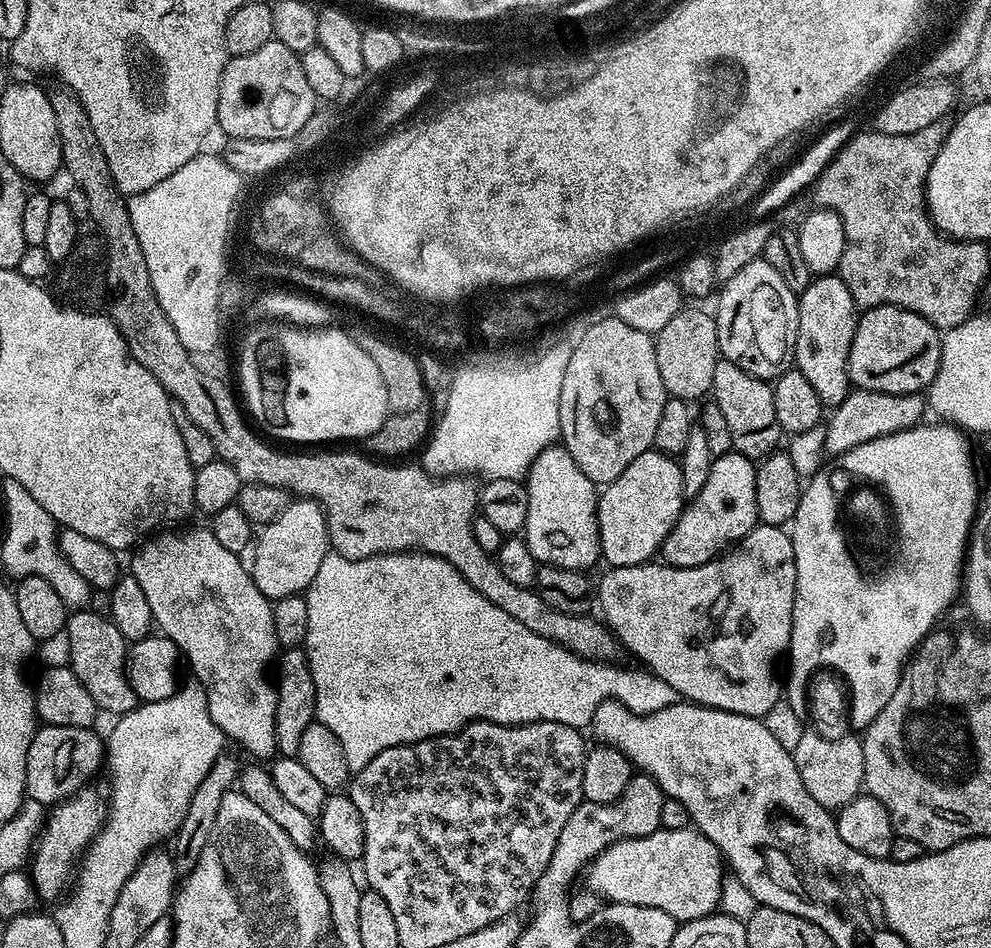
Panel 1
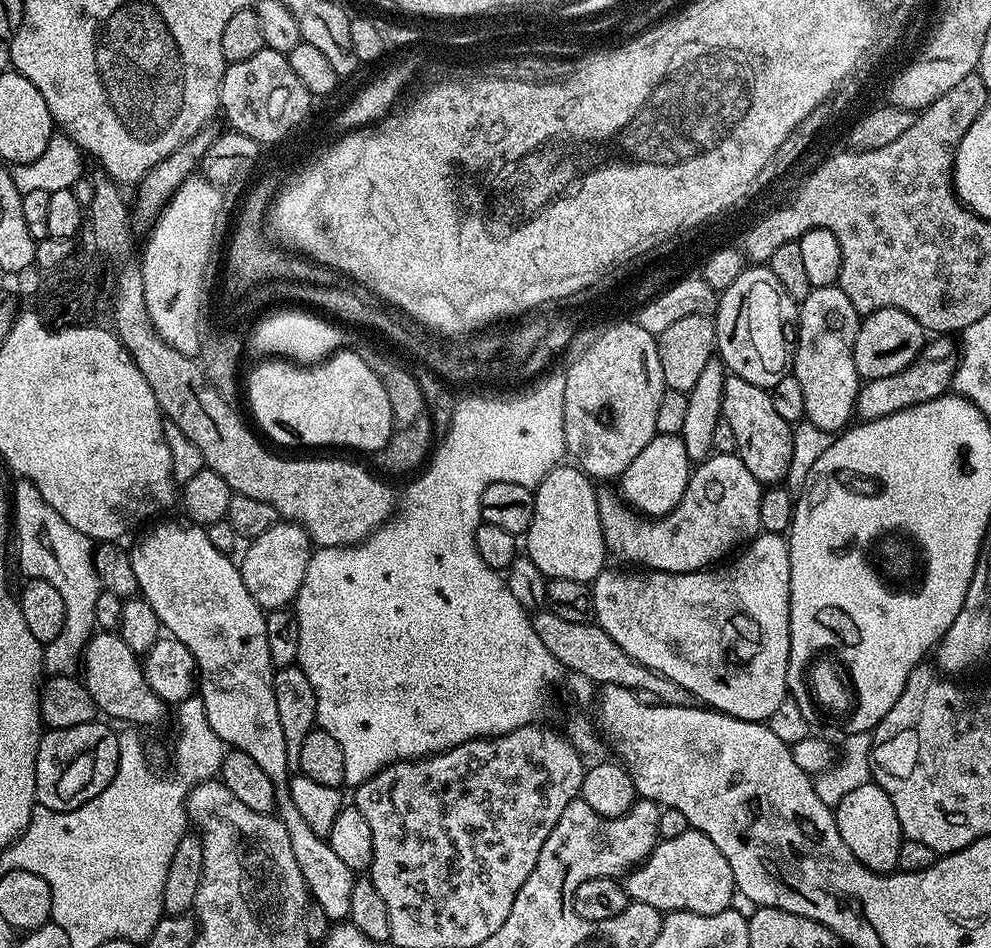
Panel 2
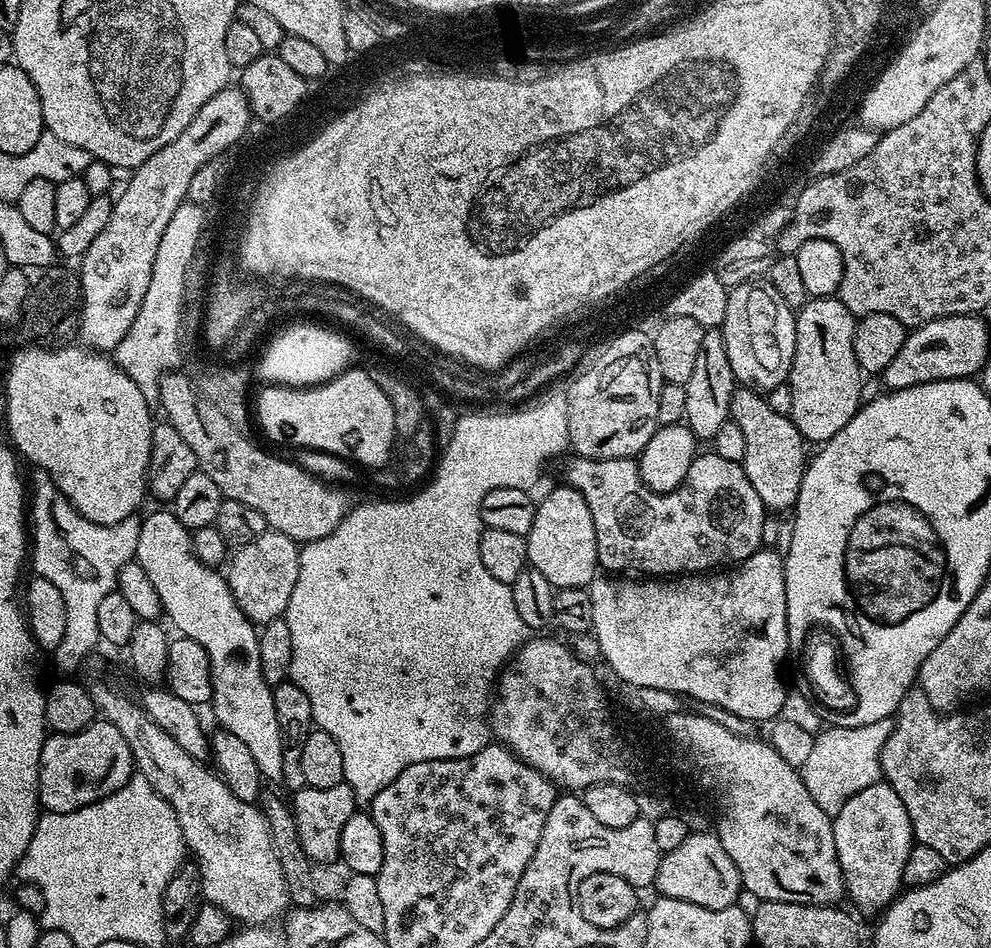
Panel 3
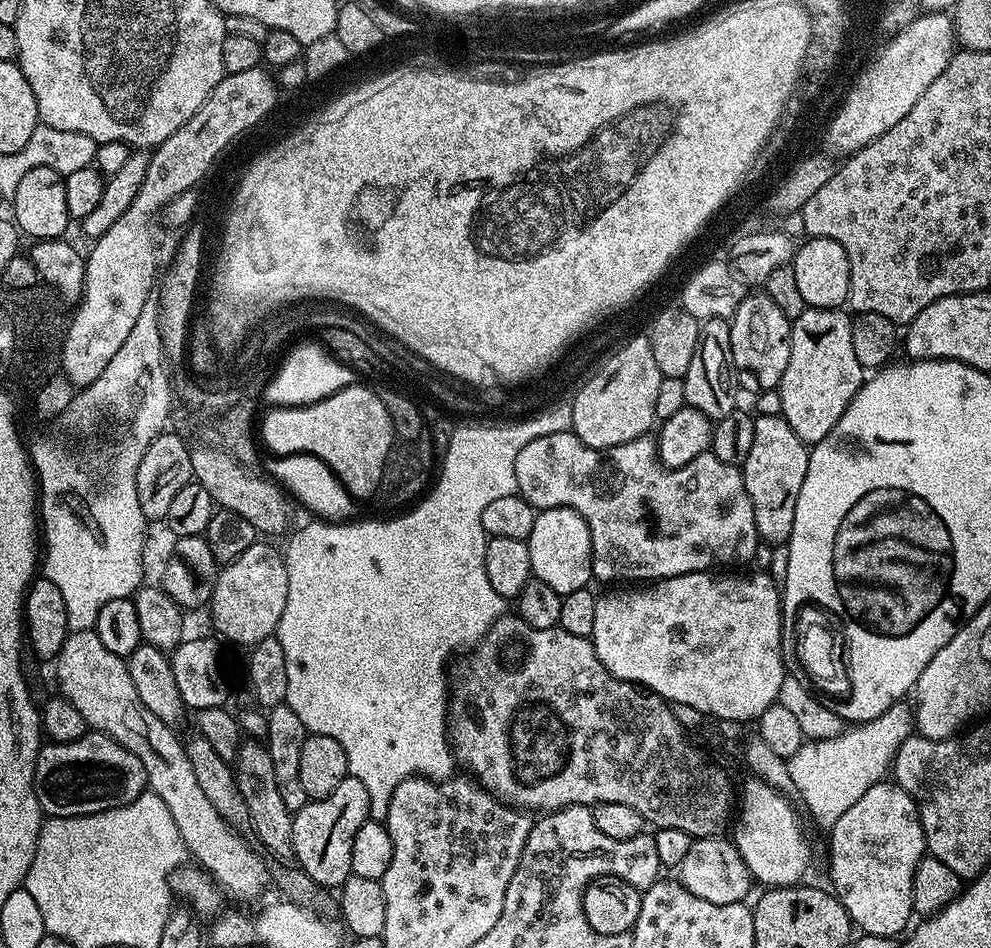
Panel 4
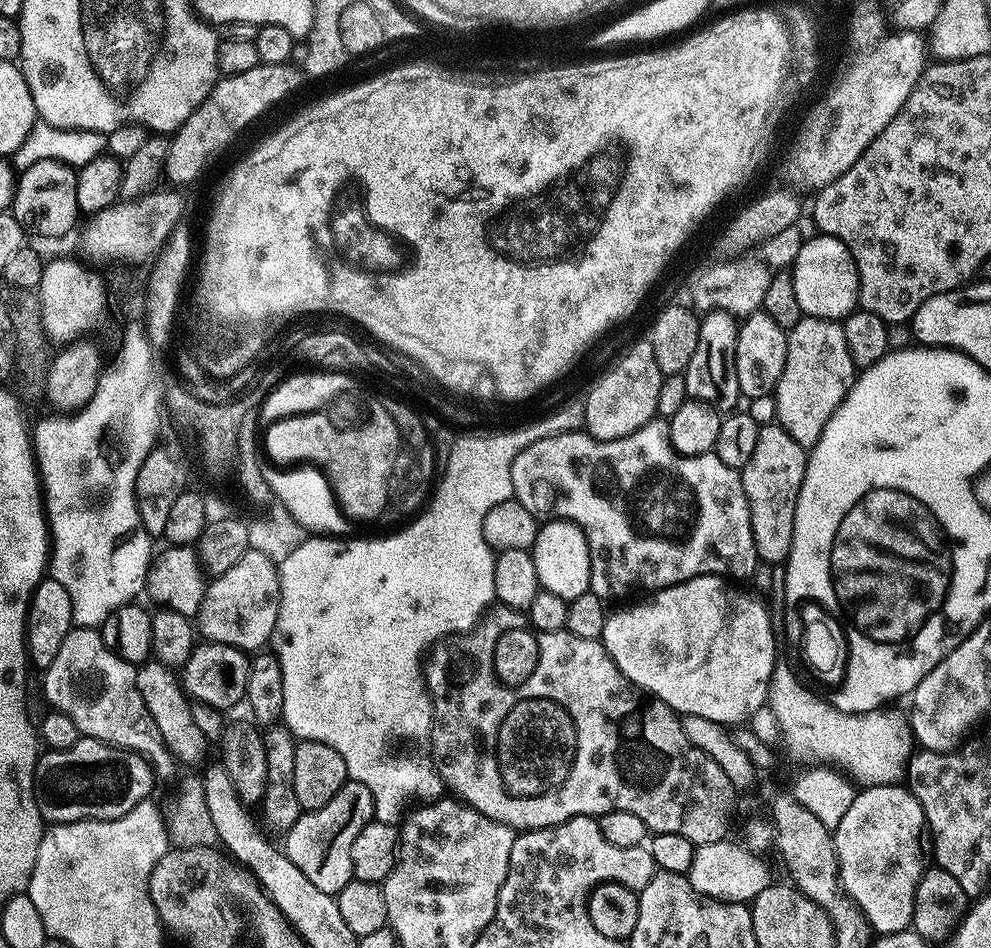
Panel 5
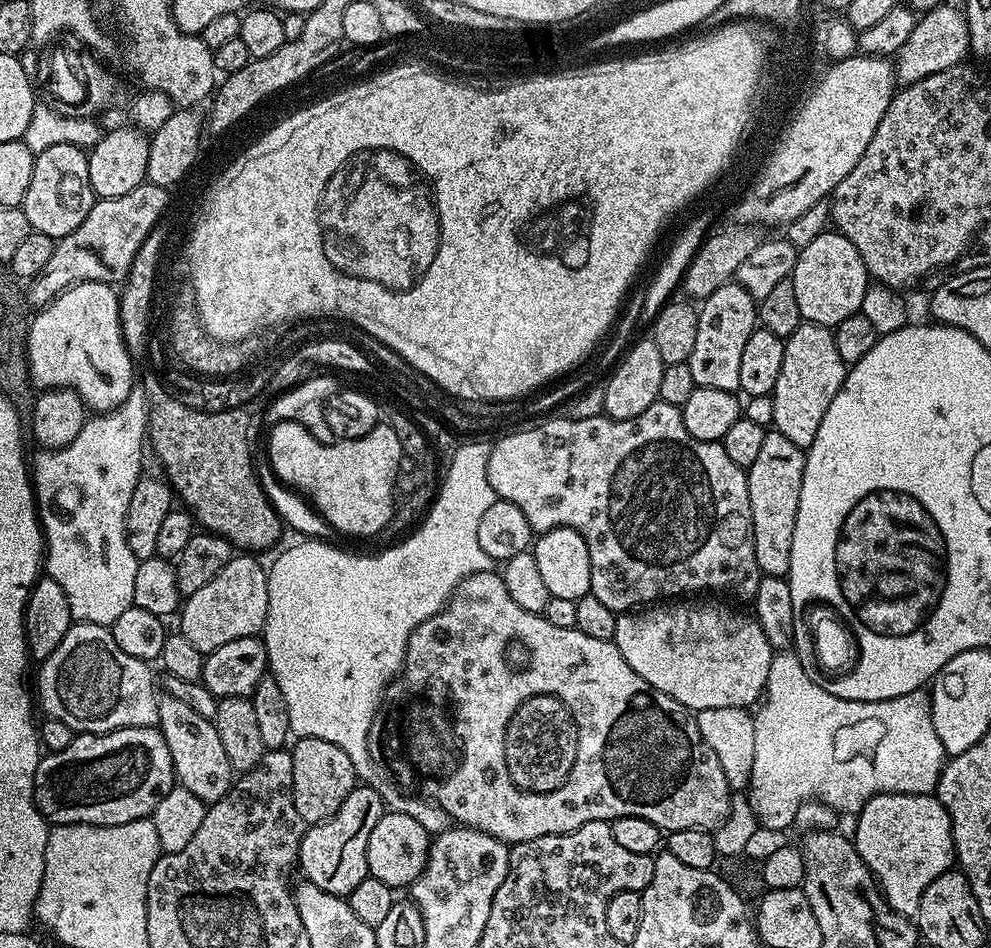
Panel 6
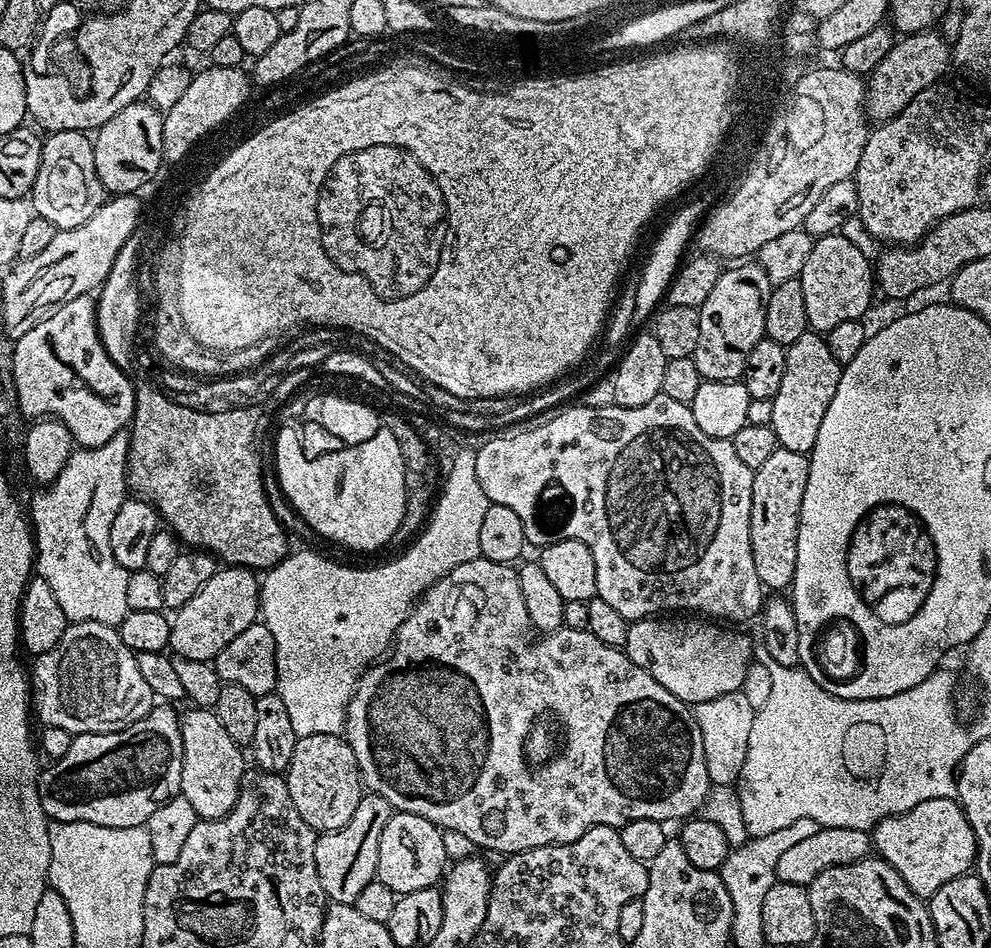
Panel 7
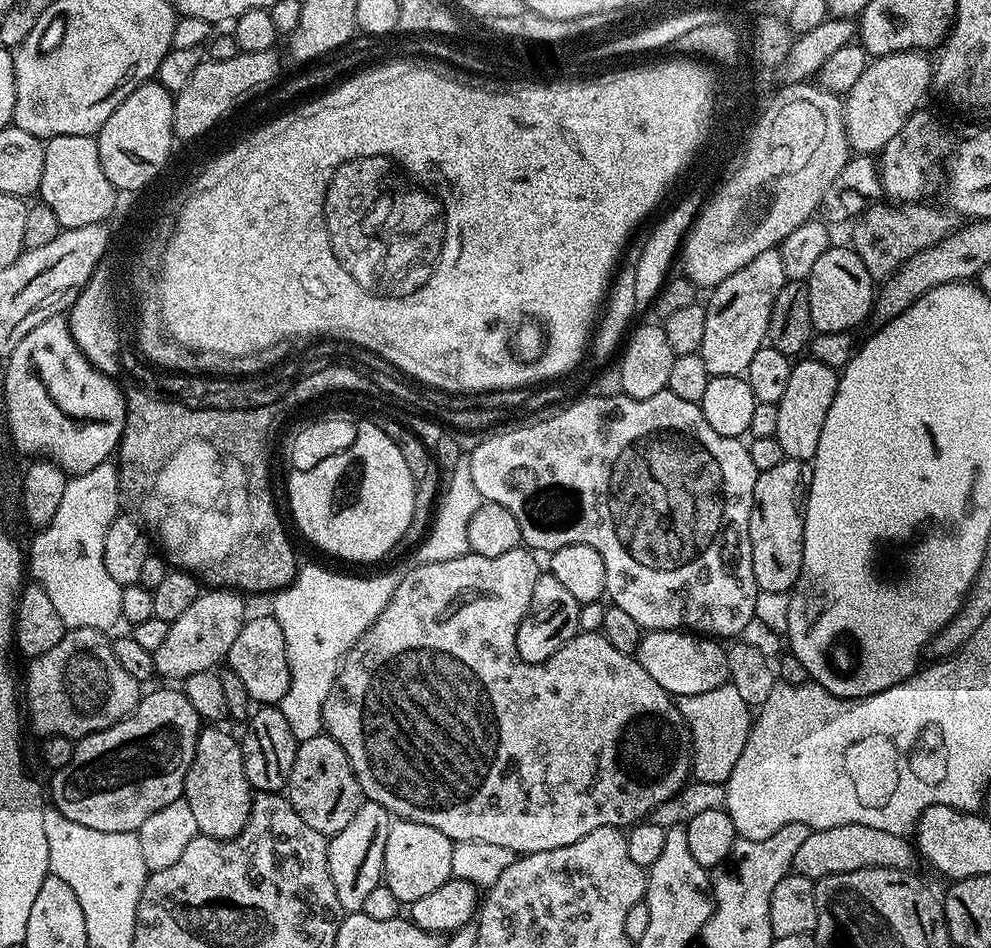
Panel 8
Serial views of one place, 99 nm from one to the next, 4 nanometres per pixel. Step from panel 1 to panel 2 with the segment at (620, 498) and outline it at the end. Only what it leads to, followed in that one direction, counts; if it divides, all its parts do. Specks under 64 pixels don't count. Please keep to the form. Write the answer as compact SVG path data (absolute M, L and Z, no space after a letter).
M655 435L645 446L642 454L626 466L626 470L618 478L619 495L629 508L640 513L641 516L655 518L665 516L682 498L688 485L690 475L690 461L686 454L686 446L678 436Z

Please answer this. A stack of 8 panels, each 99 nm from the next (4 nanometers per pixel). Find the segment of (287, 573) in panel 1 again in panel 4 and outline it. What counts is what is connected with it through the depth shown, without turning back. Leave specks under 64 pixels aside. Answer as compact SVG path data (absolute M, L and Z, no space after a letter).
M258 542L250 546L246 554L221 567L220 577L212 591L210 609L212 624L225 641L228 639L236 644L251 646L275 633L282 610L286 610L288 575L283 551L272 544L275 543Z

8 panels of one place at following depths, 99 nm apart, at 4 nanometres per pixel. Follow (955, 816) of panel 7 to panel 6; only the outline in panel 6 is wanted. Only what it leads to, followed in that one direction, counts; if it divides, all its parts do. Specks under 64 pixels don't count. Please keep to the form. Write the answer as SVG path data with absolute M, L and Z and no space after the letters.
M879 792L862 805L856 820L854 843L864 865L872 872L872 877L880 885L884 900L898 914L915 917L918 902L926 894L926 886L938 878L938 874L949 871L956 859L952 823L949 814L935 795L898 794L897 792Z

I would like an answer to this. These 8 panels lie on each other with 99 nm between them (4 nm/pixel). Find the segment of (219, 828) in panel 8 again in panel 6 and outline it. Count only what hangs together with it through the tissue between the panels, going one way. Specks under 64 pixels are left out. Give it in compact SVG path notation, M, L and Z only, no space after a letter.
M164 694L158 700L158 725L170 750L172 771L178 784L204 801L214 804L225 796L234 783L234 773L226 749L218 739L218 730L213 721L202 718L198 710L186 706L186 702L171 694Z

